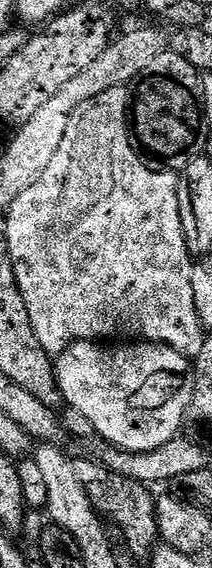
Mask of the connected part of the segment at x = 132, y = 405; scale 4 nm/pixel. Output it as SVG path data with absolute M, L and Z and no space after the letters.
M79 340L65 348L56 360L56 388L62 391L66 404L75 408L92 427L99 437L128 452L154 451L171 440L170 420L164 414L167 403L178 391L178 380L170 372L165 372L158 364L146 357L145 347L118 348L122 346L103 346L98 342Z

